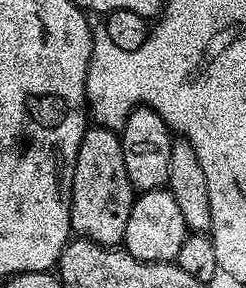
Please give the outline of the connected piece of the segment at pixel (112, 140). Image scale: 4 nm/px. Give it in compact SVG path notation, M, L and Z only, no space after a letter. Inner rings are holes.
M87 128L72 175L71 230L79 238L95 241L97 245L121 246L135 196L134 184L128 179L128 170L124 167L124 151L119 134L113 129Z

